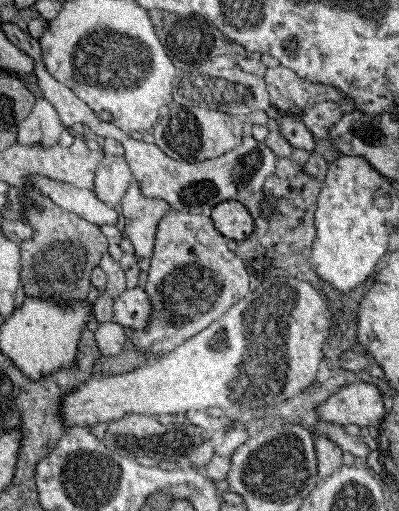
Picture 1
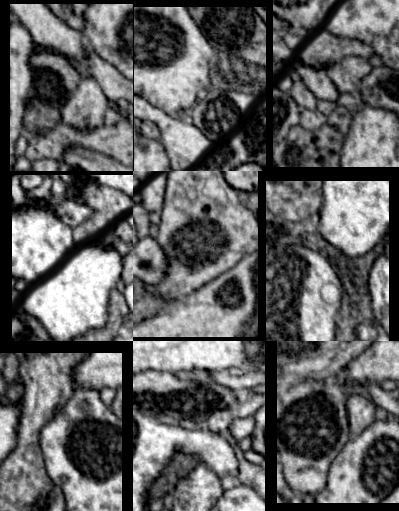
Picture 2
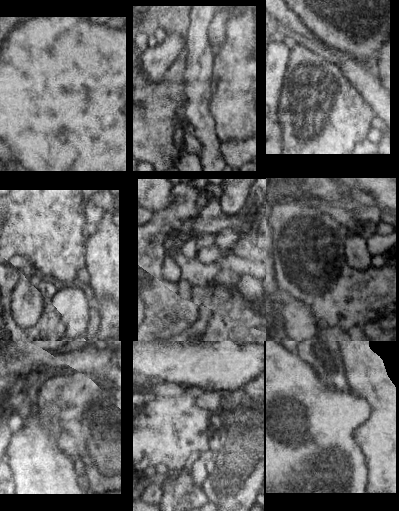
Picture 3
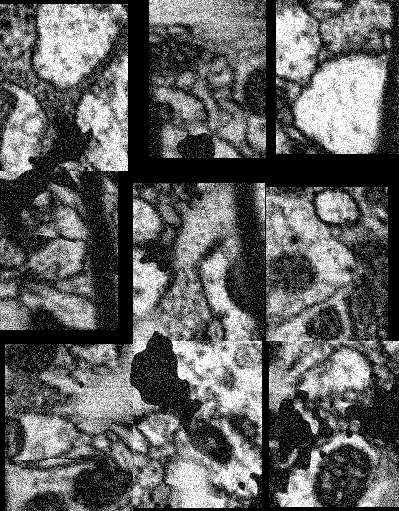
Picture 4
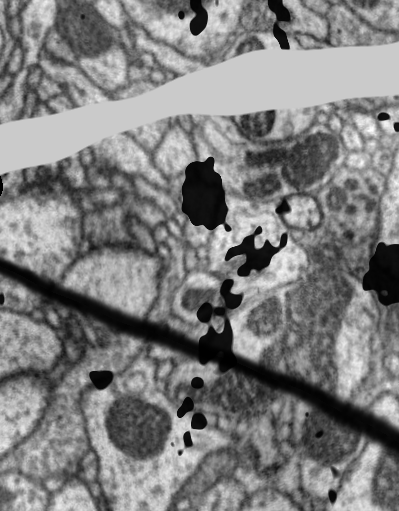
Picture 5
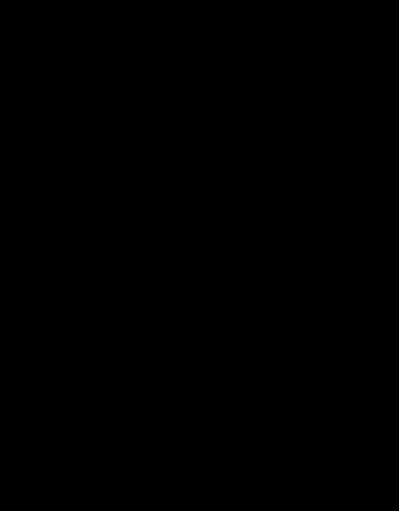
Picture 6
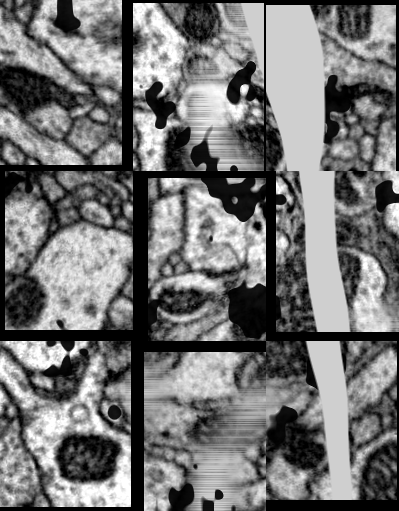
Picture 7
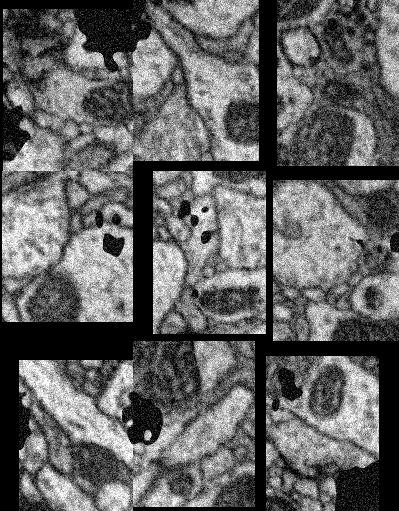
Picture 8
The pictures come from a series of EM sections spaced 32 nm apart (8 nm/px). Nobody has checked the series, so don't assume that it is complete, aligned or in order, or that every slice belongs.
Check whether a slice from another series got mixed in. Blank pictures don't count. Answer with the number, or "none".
3

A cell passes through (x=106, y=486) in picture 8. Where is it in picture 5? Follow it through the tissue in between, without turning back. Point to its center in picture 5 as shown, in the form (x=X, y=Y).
(x=107, y=71)

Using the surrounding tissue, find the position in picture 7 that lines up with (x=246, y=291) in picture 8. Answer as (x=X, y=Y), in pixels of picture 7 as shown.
(x=210, y=290)

